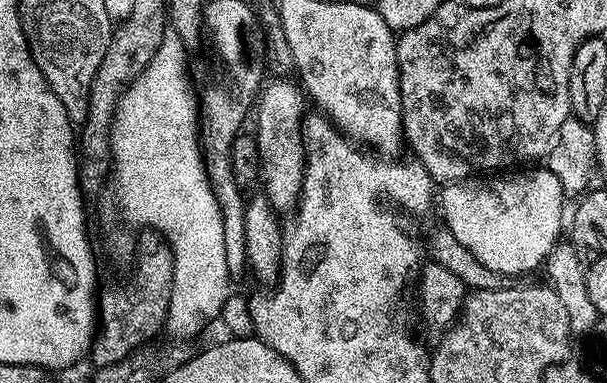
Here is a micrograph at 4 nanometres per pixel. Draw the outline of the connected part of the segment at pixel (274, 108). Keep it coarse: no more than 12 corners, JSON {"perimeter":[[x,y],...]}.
{"perimeter":[[297,81],[257,91],[260,190],[275,212],[302,195],[306,146]]}

